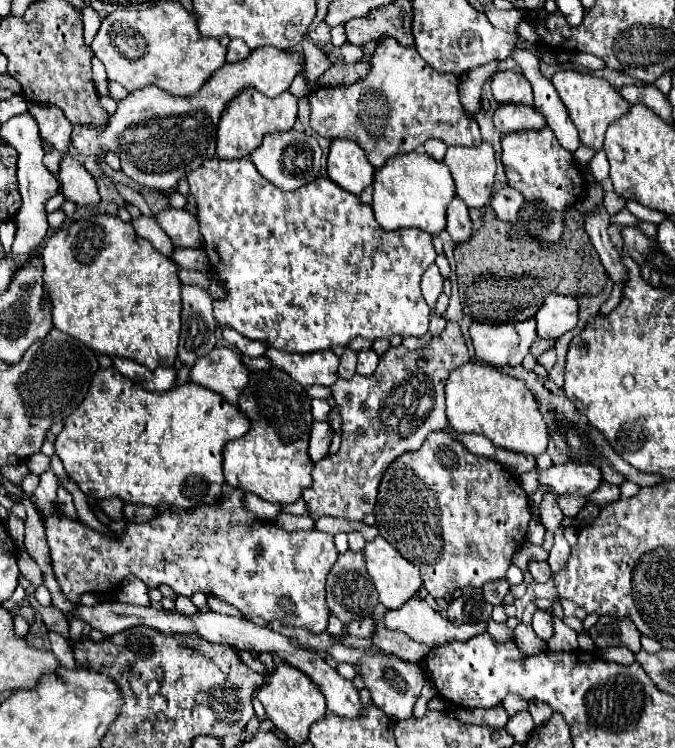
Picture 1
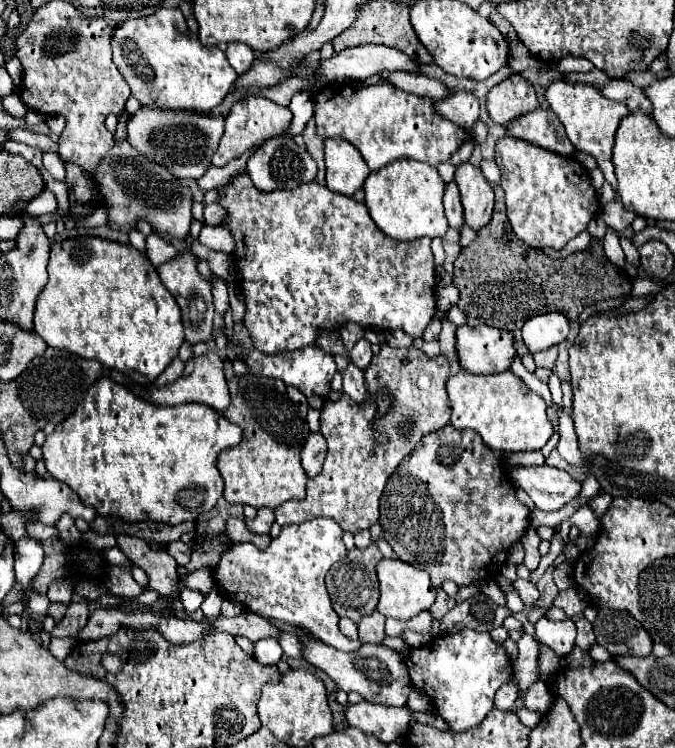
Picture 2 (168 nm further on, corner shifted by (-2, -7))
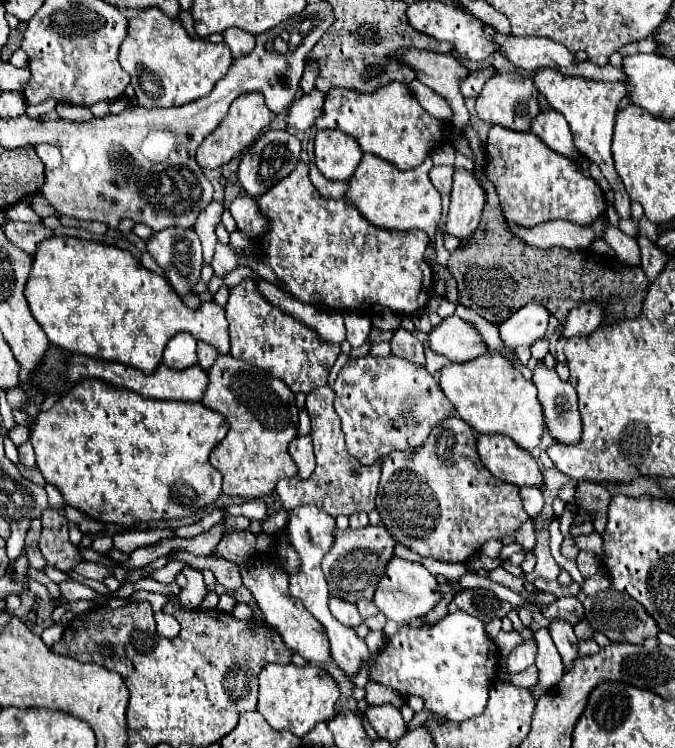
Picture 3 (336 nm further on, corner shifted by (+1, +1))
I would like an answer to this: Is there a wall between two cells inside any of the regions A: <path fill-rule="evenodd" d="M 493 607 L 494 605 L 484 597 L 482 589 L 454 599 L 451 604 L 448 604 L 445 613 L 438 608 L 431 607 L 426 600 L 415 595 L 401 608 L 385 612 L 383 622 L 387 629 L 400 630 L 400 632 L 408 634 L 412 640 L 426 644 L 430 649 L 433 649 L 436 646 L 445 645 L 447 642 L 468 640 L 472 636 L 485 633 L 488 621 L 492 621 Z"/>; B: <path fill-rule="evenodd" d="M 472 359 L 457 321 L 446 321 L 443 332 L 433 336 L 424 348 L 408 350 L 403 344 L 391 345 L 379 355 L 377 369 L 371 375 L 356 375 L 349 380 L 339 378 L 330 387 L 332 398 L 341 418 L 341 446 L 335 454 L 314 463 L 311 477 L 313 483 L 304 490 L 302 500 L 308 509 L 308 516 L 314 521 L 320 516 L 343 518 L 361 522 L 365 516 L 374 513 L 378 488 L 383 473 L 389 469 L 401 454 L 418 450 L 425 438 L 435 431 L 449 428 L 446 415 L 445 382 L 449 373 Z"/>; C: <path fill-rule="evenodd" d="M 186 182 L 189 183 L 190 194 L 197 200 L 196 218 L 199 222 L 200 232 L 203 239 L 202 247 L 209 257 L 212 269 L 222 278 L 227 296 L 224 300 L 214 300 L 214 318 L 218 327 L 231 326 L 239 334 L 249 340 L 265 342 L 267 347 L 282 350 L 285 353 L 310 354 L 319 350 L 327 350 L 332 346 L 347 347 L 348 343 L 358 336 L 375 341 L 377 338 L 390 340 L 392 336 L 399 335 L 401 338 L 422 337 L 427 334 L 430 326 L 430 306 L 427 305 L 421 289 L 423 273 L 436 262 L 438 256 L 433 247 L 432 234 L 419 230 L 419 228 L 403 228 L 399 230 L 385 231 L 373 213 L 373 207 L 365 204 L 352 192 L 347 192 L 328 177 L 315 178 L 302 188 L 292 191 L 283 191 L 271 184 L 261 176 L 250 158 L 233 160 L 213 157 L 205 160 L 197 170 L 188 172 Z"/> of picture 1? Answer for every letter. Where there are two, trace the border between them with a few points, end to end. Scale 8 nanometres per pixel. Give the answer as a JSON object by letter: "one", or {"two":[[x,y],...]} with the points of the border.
{"A":{"two":[[445,613],[449,620],[457,624],[476,621],[487,622]]},"B":"one","C":"one"}

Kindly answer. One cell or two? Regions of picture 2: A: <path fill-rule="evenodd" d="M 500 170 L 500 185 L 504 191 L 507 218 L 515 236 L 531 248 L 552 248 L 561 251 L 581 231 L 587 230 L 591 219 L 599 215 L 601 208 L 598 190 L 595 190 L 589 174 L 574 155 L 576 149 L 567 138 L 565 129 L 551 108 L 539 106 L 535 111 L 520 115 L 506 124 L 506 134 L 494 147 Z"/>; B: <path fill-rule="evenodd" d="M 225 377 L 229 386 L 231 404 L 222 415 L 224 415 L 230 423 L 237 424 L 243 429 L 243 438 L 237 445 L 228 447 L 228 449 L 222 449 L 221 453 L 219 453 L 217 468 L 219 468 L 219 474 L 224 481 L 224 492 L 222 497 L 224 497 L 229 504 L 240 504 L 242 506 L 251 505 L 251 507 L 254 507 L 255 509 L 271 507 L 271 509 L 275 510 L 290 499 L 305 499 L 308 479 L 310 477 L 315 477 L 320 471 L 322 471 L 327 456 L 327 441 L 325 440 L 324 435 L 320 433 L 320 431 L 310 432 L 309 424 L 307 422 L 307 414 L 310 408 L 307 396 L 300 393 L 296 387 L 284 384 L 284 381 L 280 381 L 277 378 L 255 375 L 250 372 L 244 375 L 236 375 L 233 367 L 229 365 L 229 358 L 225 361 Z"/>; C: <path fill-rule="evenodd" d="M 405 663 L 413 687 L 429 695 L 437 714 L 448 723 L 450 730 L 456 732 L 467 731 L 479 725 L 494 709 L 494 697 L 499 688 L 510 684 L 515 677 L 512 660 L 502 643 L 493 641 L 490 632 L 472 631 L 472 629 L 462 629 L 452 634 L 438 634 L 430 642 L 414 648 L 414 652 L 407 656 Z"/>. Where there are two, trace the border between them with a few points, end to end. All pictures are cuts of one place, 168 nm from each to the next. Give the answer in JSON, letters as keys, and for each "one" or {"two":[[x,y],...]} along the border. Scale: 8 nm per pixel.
{"A":{"two":[[505,134],[527,140],[564,156],[573,157]]},"B":{"two":[[310,432],[299,453],[300,465],[309,477]]},"C":"one"}

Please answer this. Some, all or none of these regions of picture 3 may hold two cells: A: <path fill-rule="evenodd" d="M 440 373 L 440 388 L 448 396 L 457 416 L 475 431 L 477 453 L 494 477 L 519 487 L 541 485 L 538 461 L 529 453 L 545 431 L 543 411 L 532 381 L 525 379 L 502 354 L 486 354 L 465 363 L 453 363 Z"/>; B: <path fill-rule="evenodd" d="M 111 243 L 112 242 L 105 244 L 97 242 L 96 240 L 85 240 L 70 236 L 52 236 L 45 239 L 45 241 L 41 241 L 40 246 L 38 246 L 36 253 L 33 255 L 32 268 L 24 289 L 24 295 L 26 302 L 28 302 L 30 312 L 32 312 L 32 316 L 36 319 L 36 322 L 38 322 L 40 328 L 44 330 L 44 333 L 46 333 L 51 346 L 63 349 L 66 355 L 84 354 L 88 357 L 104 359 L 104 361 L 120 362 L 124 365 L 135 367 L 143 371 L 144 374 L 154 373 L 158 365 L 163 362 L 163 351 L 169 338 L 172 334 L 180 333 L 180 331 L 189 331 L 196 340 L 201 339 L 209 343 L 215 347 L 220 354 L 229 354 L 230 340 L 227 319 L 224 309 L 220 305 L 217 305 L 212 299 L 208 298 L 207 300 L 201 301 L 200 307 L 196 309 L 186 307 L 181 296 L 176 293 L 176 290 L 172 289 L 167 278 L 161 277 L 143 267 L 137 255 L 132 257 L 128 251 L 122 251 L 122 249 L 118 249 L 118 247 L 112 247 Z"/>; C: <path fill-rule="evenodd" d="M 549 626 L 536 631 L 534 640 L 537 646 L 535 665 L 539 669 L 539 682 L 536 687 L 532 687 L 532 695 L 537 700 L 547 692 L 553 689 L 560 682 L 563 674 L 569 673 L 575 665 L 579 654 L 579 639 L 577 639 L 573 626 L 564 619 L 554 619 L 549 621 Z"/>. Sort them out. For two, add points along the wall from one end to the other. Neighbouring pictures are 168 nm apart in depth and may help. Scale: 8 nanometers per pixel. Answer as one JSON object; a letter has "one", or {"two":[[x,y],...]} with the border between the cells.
{"A":{"two":[[475,433],[499,432],[505,434],[528,452]]},"B":"one","C":{"two":[[548,627],[549,635],[561,659],[563,673]]}}

